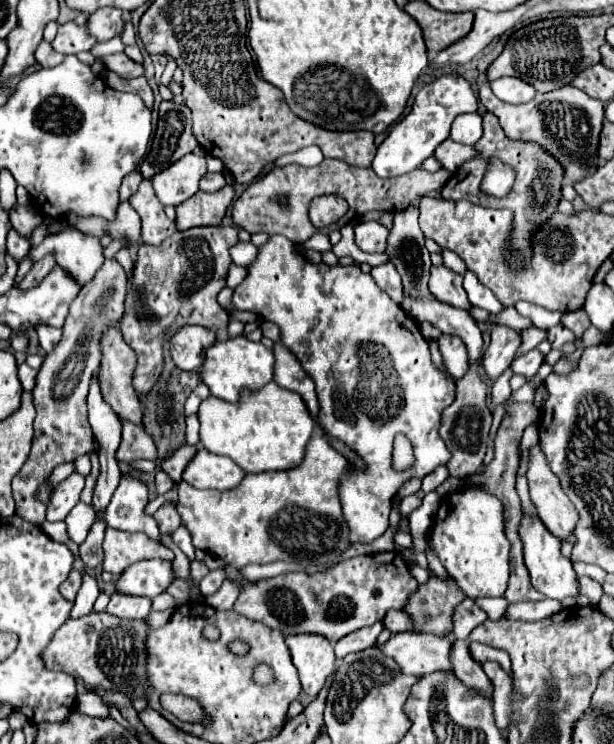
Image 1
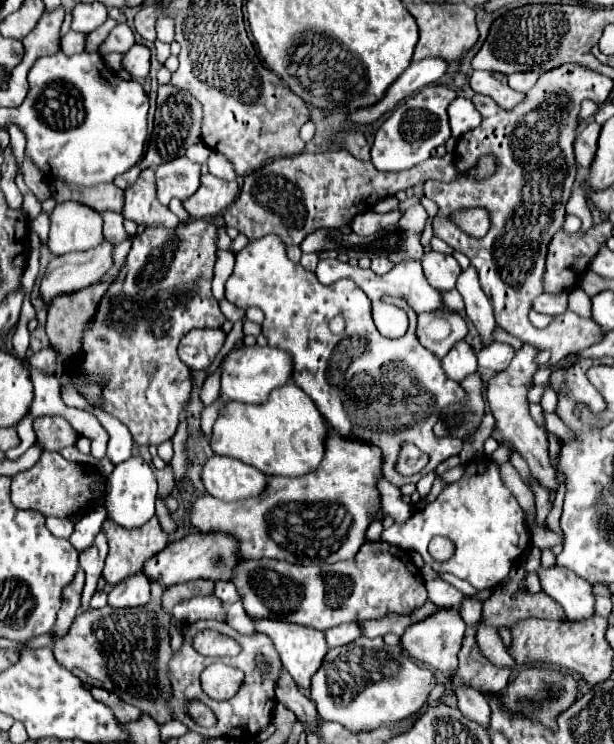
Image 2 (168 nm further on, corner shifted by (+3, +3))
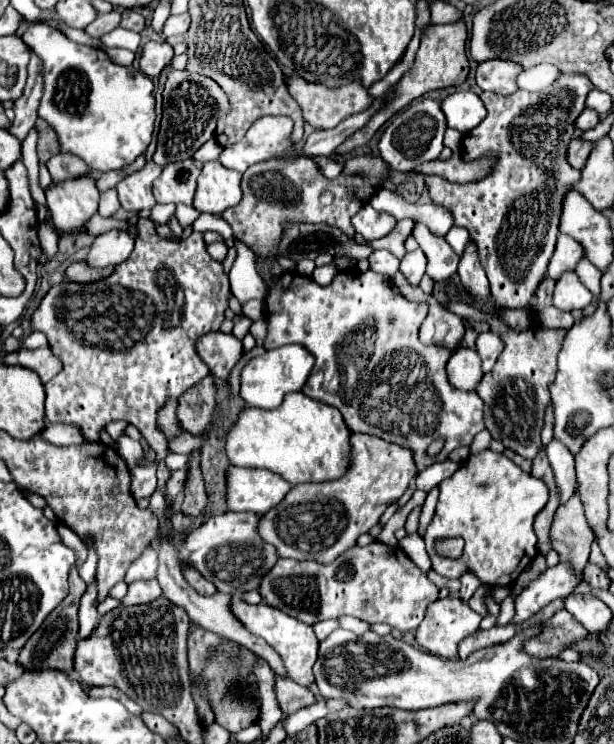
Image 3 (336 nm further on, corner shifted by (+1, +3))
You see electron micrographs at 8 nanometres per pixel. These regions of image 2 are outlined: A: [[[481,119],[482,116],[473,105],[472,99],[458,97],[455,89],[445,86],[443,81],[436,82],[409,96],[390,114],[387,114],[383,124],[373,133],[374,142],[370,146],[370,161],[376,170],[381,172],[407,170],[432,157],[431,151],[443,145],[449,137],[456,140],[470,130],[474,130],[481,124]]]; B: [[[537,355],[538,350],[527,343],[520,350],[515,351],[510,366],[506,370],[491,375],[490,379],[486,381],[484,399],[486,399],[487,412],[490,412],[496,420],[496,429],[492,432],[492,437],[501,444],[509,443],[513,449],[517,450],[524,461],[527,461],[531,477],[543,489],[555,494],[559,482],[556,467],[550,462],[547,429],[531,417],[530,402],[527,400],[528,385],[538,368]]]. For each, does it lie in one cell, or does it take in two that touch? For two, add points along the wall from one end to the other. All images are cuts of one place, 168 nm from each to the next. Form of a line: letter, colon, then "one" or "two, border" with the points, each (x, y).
A: two, border (458, 97), (447, 108), (448, 124), (452, 136)
B: one

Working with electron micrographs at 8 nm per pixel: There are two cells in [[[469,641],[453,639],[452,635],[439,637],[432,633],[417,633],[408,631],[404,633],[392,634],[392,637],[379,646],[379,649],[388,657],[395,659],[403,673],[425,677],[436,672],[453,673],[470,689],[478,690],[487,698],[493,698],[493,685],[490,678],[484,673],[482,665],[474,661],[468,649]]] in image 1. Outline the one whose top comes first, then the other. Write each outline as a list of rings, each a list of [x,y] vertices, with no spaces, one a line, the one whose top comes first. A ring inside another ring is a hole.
[[[412,630],[392,634],[379,649],[395,659],[403,673],[422,678],[436,672],[453,673],[453,640],[452,635],[439,637],[432,633],[417,633]]]
[[[454,639],[451,649],[451,664],[453,674],[470,689],[478,690],[487,698],[493,698],[493,685],[484,673],[482,665],[474,661],[468,649],[469,641]]]

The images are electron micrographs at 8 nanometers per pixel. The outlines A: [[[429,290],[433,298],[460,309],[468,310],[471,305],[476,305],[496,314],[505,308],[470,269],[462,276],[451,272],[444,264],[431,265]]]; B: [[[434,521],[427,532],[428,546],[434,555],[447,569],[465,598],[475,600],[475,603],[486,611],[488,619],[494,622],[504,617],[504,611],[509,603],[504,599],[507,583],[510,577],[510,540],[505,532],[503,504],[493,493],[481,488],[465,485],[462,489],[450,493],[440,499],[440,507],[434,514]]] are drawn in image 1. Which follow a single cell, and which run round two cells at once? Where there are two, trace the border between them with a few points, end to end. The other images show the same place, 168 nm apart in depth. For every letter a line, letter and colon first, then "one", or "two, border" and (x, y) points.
A: two, border (463, 276), (462, 286), (471, 304)
B: two, border (502, 596), (477, 596), (474, 599)

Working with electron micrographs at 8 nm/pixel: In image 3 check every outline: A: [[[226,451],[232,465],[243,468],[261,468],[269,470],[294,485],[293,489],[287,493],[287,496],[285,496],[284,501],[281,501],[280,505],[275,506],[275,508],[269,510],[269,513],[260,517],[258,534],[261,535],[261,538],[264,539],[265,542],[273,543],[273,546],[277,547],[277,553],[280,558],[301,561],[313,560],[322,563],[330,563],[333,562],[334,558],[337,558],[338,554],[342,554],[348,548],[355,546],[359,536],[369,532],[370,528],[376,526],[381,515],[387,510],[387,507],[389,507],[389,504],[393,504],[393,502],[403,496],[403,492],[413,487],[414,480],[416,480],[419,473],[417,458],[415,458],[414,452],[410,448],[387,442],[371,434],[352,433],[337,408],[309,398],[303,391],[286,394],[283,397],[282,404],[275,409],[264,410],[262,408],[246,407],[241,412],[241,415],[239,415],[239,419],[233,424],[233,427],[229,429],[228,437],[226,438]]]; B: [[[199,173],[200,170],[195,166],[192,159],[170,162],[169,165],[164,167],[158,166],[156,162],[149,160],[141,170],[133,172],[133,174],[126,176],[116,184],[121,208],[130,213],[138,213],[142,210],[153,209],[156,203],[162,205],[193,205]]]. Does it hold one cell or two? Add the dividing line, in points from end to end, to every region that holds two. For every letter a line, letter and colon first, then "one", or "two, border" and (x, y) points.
A: two, border (352, 433), (349, 438), (351, 465), (341, 477), (335, 480), (303, 482), (294, 485)
B: two, border (163, 167), (161, 173), (151, 184), (152, 196), (156, 202)

